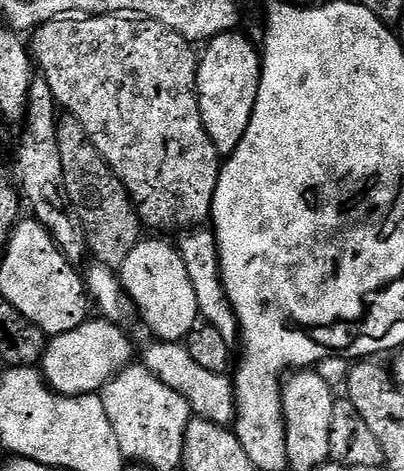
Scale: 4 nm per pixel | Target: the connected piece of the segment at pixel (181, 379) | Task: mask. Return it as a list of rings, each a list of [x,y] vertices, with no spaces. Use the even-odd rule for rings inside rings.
[[[152,342],[144,352],[142,364],[157,376],[166,386],[182,394],[199,419],[215,424],[231,425],[236,419],[236,397],[234,384],[225,374],[214,374],[202,370],[194,358],[190,358],[187,347],[180,342]]]

